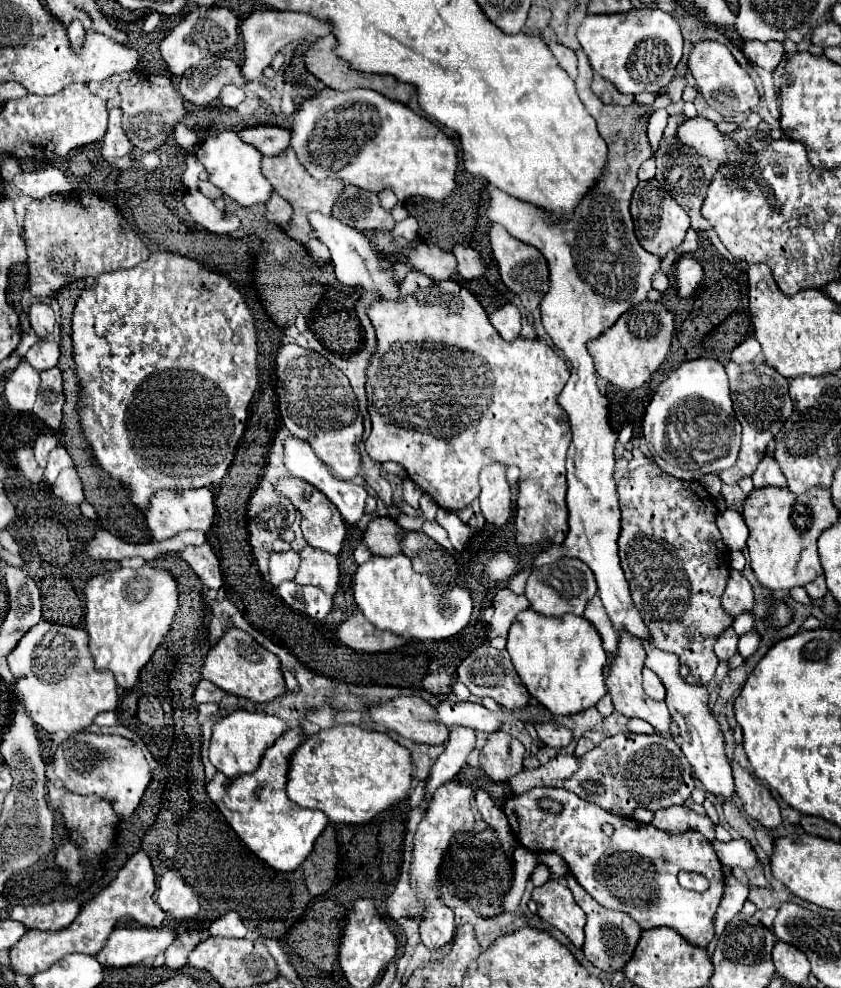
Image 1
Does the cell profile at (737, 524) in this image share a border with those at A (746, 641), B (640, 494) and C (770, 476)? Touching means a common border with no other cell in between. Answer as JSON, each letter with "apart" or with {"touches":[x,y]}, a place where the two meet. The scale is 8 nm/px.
{"A":"apart","B":{"touches":[720,531]},"C":"apart"}

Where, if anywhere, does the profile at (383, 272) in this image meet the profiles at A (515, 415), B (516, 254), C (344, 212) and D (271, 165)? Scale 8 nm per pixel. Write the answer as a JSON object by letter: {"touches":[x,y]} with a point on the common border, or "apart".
{"A":{"touches":[391,297]},"B":"apart","C":{"touches":[346,224]},"D":{"touches":[308,221]}}

